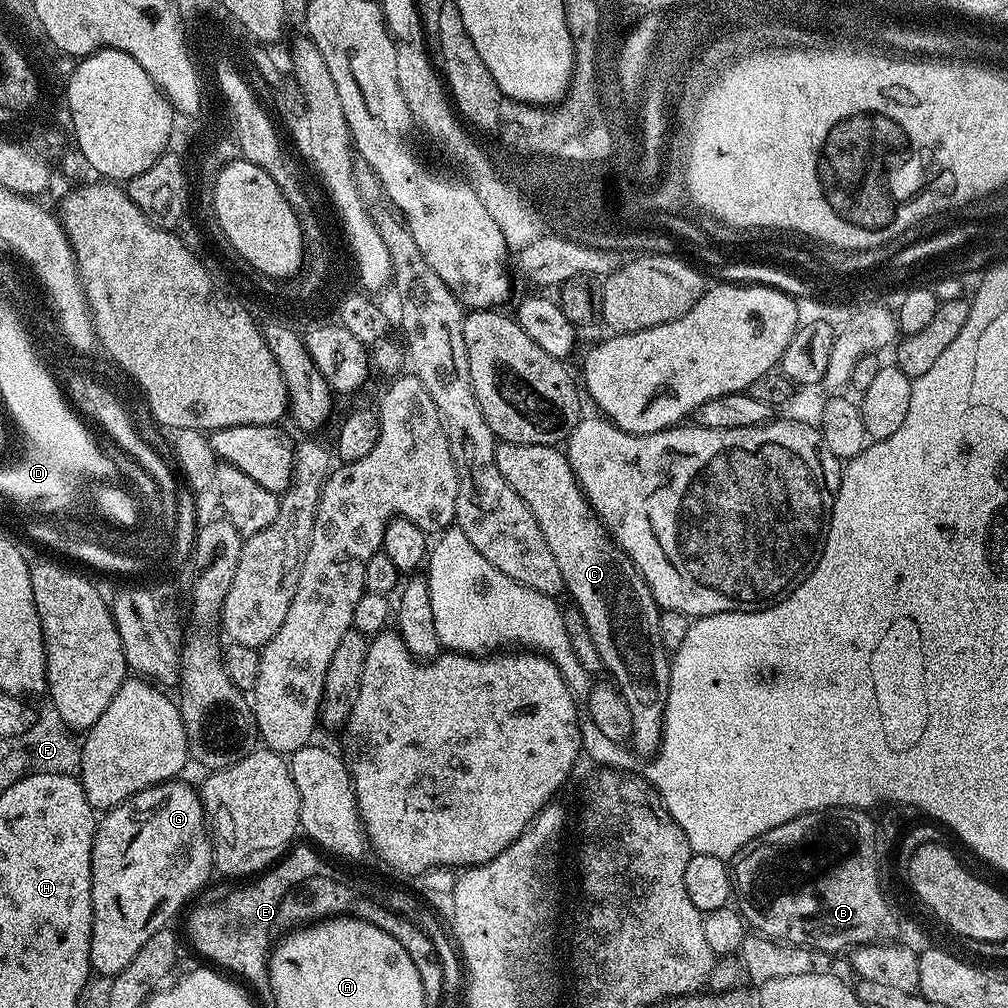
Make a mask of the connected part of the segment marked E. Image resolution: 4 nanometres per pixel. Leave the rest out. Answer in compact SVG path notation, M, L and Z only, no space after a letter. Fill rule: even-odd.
M293 847L275 867L252 882L252 892L236 896L228 908L206 906L195 909L194 926L202 930L202 952L206 959L213 960L208 962L241 981L249 980L252 984L259 980L267 981L274 942L301 926L313 923L308 910L303 908L309 904L308 900L316 900L312 880L316 880L316 876L328 876L332 869L315 847L307 847ZM308 888L312 888L312 892L308 892Z

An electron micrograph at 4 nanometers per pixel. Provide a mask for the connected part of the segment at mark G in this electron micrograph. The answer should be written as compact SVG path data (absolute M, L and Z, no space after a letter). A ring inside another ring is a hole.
M183 779L165 780L163 784L155 784L138 794L134 794L129 800L124 800L117 808L109 808L103 813L102 819L96 825L96 837L92 847L92 945L90 946L90 962L92 972L101 972L105 978L117 976L130 962L134 962L134 954L150 942L154 934L161 932L163 928L169 927L172 919L180 912L180 907L191 898L192 895L199 893L207 882L208 875L213 875L214 865L212 863L212 841L208 825L204 819L204 807L200 801L199 791L195 787L191 788L188 784L183 784Z

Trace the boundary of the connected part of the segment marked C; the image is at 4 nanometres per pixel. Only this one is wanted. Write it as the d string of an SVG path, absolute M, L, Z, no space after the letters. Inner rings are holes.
M497 443L496 461L502 478L514 486L518 498L530 506L546 546L558 561L558 570L562 570L564 587L571 603L581 612L589 628L590 637L598 648L598 654L604 663L607 675L612 675L615 687L622 694L626 706L630 706L632 719L632 740L637 753L652 754L659 749L664 733L664 711L666 698L670 690L670 652L660 641L660 613L656 599L652 596L648 583L640 577L636 565L620 551L610 539L609 533L602 527L594 515L589 503L584 499L583 491L572 474L568 457L559 447L551 444L505 444Z

